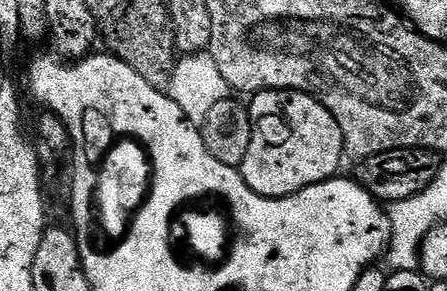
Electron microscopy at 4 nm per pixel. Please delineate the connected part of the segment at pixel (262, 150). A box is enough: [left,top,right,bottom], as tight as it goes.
[238,89,345,197]

